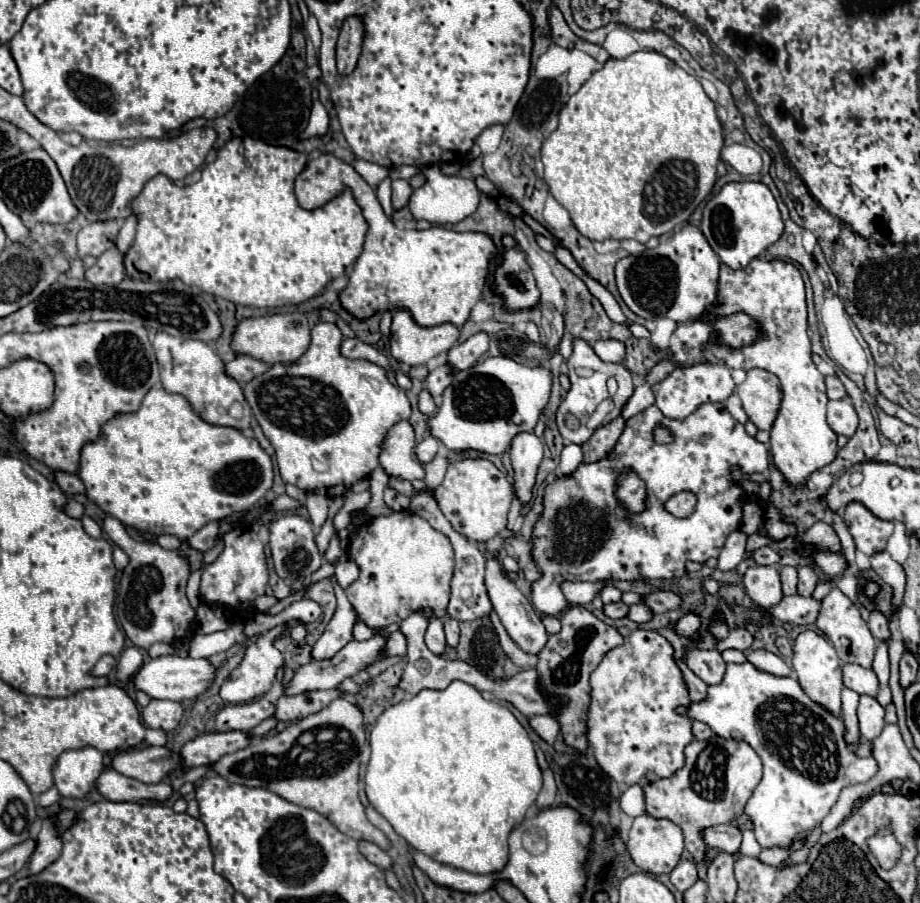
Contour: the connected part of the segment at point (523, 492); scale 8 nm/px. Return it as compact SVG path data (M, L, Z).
M519 432L509 444L511 464L515 472L517 496L521 502L531 500L531 488L535 484L535 474L539 462L543 460L543 442L533 432Z

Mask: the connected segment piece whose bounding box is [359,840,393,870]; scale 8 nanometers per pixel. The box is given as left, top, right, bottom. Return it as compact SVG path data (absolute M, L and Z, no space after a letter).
M361 840L361 842L359 842L359 850L361 850L361 854L363 854L371 864L375 864L375 866L381 868L381 870L389 870L391 864L393 864L393 860L389 858L389 854L385 854L385 852L383 852L377 844L373 844L373 842Z

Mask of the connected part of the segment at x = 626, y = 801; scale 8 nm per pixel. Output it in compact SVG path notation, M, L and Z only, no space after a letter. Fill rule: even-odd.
M639 784L629 786L623 794L621 794L621 810L629 816L641 816L645 814L645 796L643 796L643 788Z

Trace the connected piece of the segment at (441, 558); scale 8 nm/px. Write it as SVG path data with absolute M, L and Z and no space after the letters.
M407 510L391 512L389 516L377 516L349 536L347 552L359 566L359 578L345 590L345 594L357 610L359 620L369 628L377 630L393 622L403 622L411 612L421 608L433 608L437 616L445 614L445 604L449 604L449 580L453 576L453 546L449 538L431 528L425 518Z

